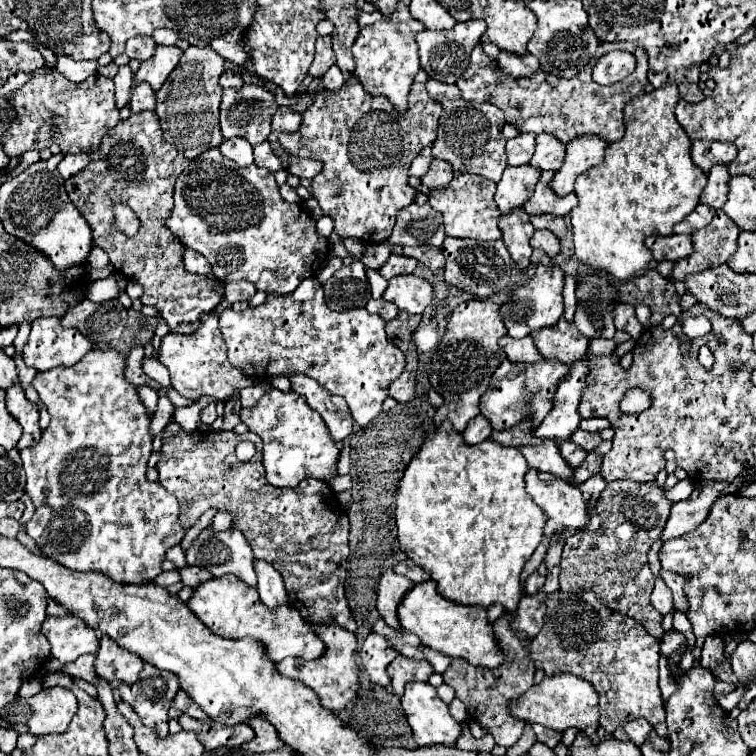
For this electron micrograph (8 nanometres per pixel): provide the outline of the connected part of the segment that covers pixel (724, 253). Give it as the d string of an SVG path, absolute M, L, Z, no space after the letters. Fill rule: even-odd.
M719 209L707 227L697 229L691 235L695 249L689 257L675 263L673 277L683 281L683 277L689 273L713 269L721 263L727 263L727 259L737 249L737 235L737 225L733 225L733 221L729 221L729 217Z

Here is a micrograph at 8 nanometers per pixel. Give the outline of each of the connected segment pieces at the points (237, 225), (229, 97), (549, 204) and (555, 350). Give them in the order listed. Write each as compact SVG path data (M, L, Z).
M209 149L205 153L201 153L201 157L195 157L191 161L191 165L177 177L177 183L175 183L175 207L173 207L173 213L171 217L167 219L167 227L171 229L171 233L175 237L181 239L181 243L187 247L187 249L193 249L201 255L205 255L211 263L211 269L213 269L213 275L223 281L223 283L231 283L231 281L251 281L257 291L265 291L265 293L291 293L297 289L297 285L307 279L307 277L317 277L319 269L323 267L323 263L327 261L327 255L329 255L329 243L325 237L321 237L317 231L315 231L315 219L307 213L307 209L303 205L293 205L293 203L287 203L281 193L279 193L279 185L273 177L273 173L269 173L267 169L261 169L257 165L249 165L249 167L239 167L235 161L229 161L225 157L221 157L219 149Z
M225 89L221 101L221 133L225 139L243 137L251 145L257 145L267 139L275 109L275 101L265 101L251 95L241 95L241 91L235 89Z
M541 173L537 185L535 185L535 193L529 201L525 201L525 211L529 215L539 215L539 213L551 213L551 215L559 215L565 217L575 205L577 205L577 195L575 191L565 195L565 197L557 197L551 189L551 181L553 181L555 173Z
M563 317L553 327L533 331L531 337L545 359L555 359L561 363L583 359L589 345L587 337L575 325L567 323Z

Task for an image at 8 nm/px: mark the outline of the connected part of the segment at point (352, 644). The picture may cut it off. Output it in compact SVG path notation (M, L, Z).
M313 625L311 629L317 633L317 637L325 643L325 651L321 655L321 659L313 659L313 661L305 661L305 659L283 659L279 661L275 667L281 675L291 677L295 681L301 681L303 685L307 685L309 689L313 689L321 701L321 707L329 709L329 711L337 711L343 709L355 695L357 695L357 663L355 663L355 649L357 649L357 639L351 631L339 627L339 625Z

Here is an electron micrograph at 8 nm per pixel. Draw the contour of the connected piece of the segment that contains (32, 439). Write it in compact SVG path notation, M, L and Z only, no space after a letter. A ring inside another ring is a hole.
M13 385L7 389L7 409L23 427L23 437L17 443L17 449L25 449L35 445L41 439L39 429L39 407L25 397L21 385Z

